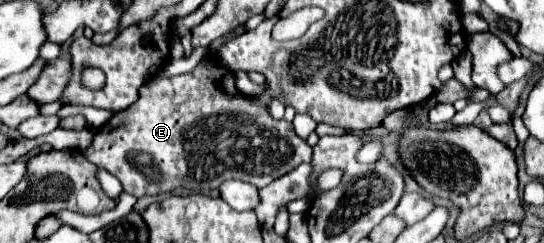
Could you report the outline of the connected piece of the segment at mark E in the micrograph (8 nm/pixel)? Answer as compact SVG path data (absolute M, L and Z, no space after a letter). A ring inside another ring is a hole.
M209 50L211 60L201 62L193 72L169 76L169 78L153 78L149 84L141 86L139 100L129 108L113 114L101 128L95 130L93 142L83 156L91 160L97 168L105 168L111 172L129 194L145 196L145 194L167 194L175 188L189 190L211 190L219 188L225 180L243 180L251 182L257 188L271 184L281 178L285 172L297 168L297 164L311 162L311 146L295 138L293 124L285 120L273 120L269 110L259 108L251 100L247 100L237 88L233 74L217 64L217 58Z

